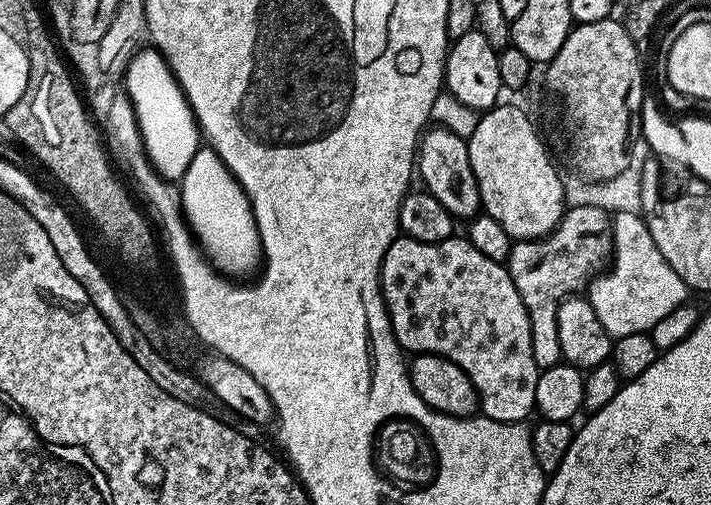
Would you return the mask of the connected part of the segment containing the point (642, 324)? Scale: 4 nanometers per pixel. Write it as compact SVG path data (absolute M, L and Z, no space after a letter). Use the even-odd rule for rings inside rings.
M620 210L615 213L615 264L612 273L610 270L607 274L601 275L590 288L594 314L598 314L598 322L606 326L613 338L639 332L651 333L652 327L662 322L662 318L666 318L670 310L689 299L688 285L682 278L678 278L670 262L662 258L658 246L654 246L654 238L650 238L648 225L635 211Z

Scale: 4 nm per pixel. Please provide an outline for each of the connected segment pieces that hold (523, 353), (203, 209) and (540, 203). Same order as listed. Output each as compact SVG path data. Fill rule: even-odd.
M400 234L397 235L396 241L390 246L390 250L386 250L386 254L384 255L384 261L382 262L382 266L380 267L380 290L384 294L384 303L388 305L388 316L390 317L390 319L392 319L392 332L396 335L396 340L398 343L400 343L400 347L405 353L423 354L426 356L444 356L450 362L457 364L458 367L460 367L462 371L464 371L464 373L468 375L470 382L476 388L479 411L483 413L483 415L489 416L491 420L497 420L498 422L524 422L529 419L527 417L528 415L533 415L534 409L536 407L535 386L538 385L541 369L537 368L536 363L534 362L534 350L532 349L532 335L530 334L530 318L528 317L528 311L526 310L526 306L522 302L522 298L518 294L518 290L514 286L512 275L508 273L508 269L504 264L499 264L498 262L494 262L490 258L486 258L486 254L482 254L482 250L478 250L466 238L460 238L460 240L459 238L453 238L451 240L443 240L442 242L438 242L437 244L427 244L426 242L418 242L414 238Z
M211 146L196 149L190 166L184 172L184 200L182 212L186 223L205 257L221 273L252 272L262 260L260 230L256 212L244 187L237 182L224 160Z
M500 104L477 119L476 129L467 137L467 142L483 211L493 216L513 241L538 240L555 231L566 211L564 181L534 120L532 124L531 118L512 104Z

